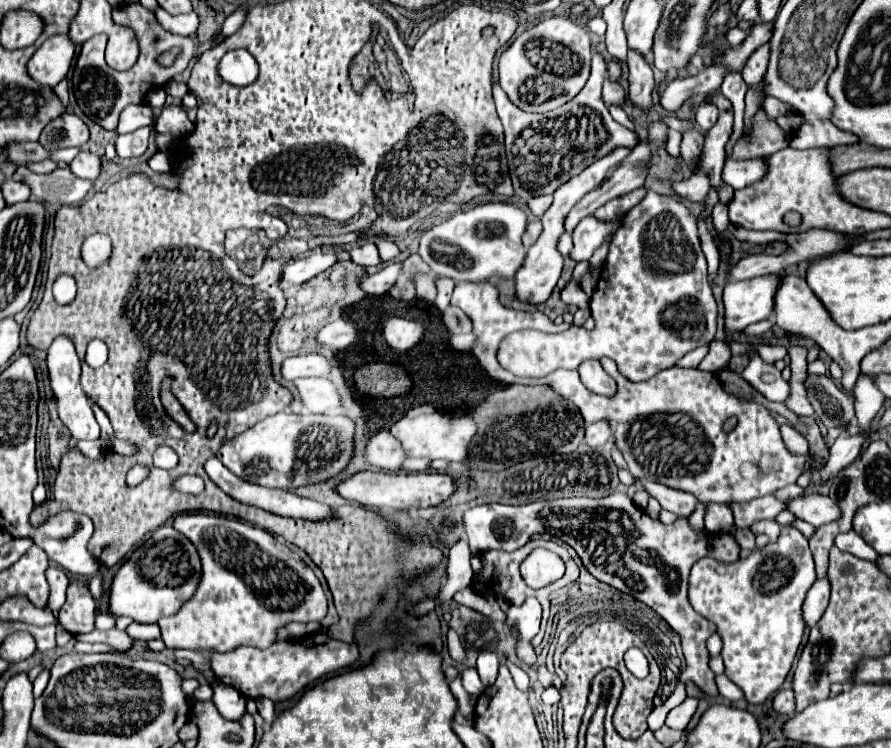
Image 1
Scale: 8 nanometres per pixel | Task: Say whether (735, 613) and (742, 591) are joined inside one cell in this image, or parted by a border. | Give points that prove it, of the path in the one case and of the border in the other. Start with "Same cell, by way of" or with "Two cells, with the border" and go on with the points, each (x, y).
Same cell, by way of (726, 609)

